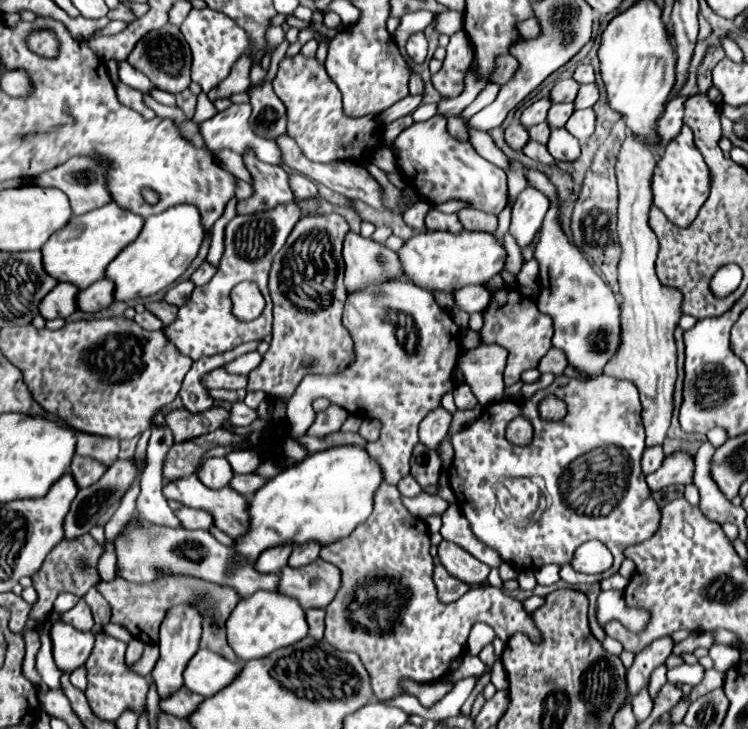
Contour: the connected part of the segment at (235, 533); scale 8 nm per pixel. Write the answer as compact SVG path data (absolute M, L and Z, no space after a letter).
M196 475L172 481L164 485L164 497L166 499L174 499L184 503L186 507L196 507L196 509L206 509L212 517L214 517L214 525L224 531L226 535L230 535L232 539L238 539L240 535L244 535L244 531L248 529L248 499L236 491L232 491L232 487L224 487L220 491L212 491L208 487L204 487L200 483L200 479Z

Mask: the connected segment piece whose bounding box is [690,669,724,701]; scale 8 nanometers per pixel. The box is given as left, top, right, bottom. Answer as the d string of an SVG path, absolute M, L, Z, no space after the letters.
M710 669L710 671L706 671L706 675L704 675L702 683L698 683L698 685L692 689L692 695L690 695L690 699L694 701L696 697L700 697L700 695L708 693L710 689L722 687L722 683L724 683L722 679L724 679L724 673L720 673L720 671L716 671L716 669Z

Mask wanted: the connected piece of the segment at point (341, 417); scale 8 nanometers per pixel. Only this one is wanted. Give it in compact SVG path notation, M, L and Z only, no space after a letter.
M330 405L328 409L316 413L316 419L314 419L314 423L310 425L310 429L306 433L312 435L312 437L330 435L330 433L334 433L334 431L338 431L342 427L346 417L348 417L348 413L342 407Z

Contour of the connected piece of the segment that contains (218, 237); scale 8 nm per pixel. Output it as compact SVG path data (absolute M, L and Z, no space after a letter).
M228 203L224 215L214 223L214 229L212 229L212 245L210 245L210 251L208 251L208 257L206 261L214 267L218 267L220 259L222 259L222 253L224 253L224 227L228 225L228 221L236 215L236 203Z

